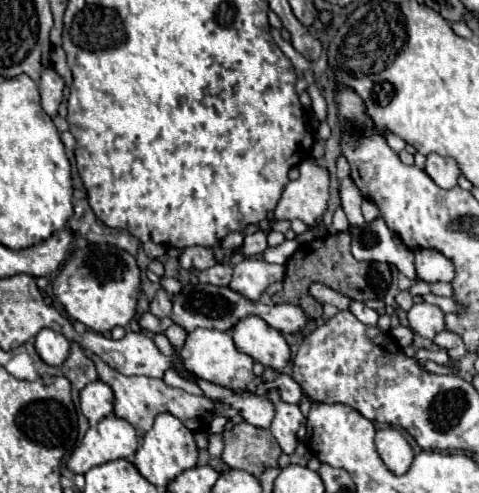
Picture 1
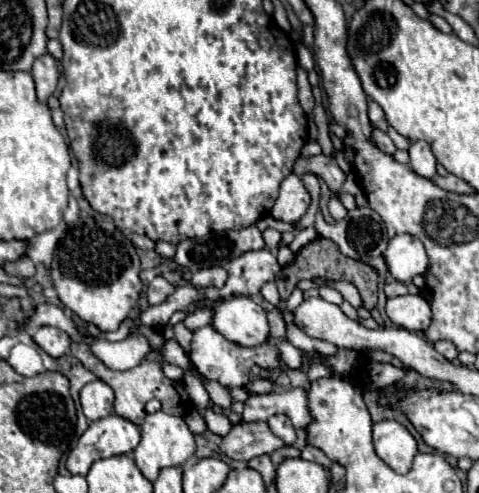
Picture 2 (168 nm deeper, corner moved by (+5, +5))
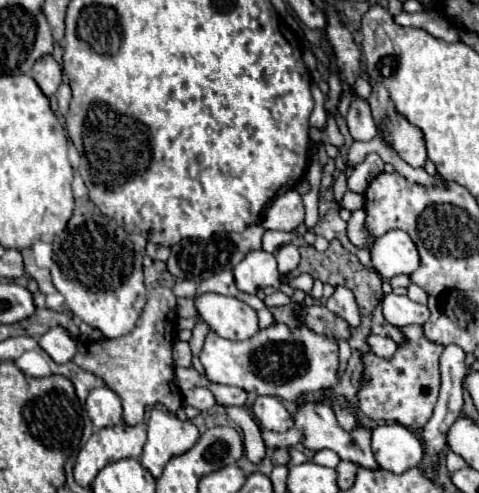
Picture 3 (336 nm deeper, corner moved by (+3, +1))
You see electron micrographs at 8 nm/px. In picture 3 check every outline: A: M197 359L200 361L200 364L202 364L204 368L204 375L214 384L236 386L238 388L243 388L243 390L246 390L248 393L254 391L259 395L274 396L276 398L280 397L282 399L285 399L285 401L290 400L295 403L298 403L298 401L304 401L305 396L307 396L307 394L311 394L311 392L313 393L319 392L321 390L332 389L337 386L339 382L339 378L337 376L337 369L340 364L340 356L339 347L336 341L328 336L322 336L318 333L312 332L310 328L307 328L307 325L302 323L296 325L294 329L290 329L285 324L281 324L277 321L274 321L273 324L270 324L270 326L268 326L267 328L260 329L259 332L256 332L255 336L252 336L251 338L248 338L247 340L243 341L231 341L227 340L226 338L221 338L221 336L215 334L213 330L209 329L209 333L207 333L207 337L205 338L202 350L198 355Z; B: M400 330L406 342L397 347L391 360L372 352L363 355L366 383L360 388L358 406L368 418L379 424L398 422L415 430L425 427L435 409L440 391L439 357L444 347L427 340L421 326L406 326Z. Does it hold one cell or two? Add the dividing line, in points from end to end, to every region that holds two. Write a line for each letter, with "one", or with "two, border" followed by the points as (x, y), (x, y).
A: one
B: one

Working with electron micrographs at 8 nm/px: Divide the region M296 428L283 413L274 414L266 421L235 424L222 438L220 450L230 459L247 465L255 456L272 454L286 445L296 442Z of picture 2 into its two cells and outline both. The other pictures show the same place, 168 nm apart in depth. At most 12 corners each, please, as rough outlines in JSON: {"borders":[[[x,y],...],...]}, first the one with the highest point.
{"borders":[[[283,413],[266,420],[275,436],[285,445],[296,442],[296,428]],[[266,421],[235,424],[220,450],[247,465],[285,441]]]}

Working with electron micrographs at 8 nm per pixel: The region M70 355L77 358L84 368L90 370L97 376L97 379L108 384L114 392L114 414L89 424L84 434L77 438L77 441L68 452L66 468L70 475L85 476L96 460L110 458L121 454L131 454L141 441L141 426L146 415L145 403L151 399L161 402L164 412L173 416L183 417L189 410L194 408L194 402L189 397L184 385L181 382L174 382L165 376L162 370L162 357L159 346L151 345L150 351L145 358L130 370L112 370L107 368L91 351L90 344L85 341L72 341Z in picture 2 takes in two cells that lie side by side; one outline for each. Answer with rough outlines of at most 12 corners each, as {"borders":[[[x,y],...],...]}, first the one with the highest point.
{"borders":[[[85,341],[70,355],[114,392],[114,414],[142,426],[145,403],[183,417],[194,408],[162,370],[159,346],[130,370],[107,368]],[[117,414],[89,424],[67,452],[70,475],[131,454],[140,426]]]}

